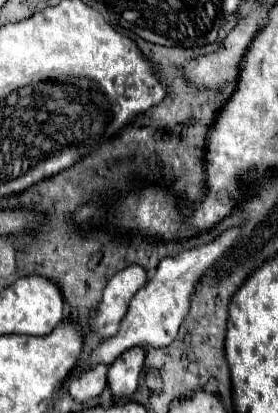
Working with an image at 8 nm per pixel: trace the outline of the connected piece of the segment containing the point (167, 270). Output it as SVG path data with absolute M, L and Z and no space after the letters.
M231 227L223 231L217 239L213 239L211 243L193 247L175 257L165 257L159 263L155 275L149 279L149 283L131 299L129 311L121 323L119 333L107 339L105 343L101 343L93 351L89 363L111 365L123 351L131 347L167 347L175 339L179 325L187 317L187 311L191 307L191 295L195 293L195 287L199 287L199 279L203 279L207 271L211 271L211 267L215 267L215 263L239 241L241 233L243 233L243 227Z

